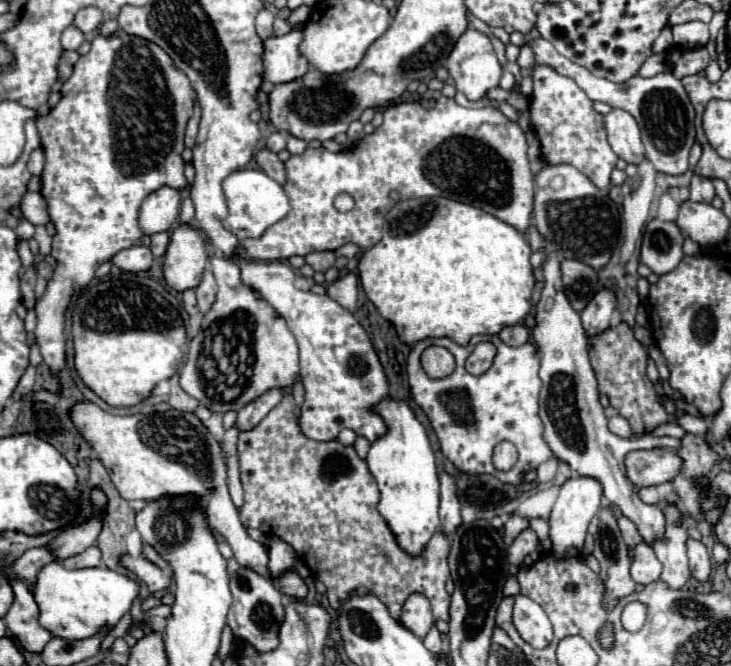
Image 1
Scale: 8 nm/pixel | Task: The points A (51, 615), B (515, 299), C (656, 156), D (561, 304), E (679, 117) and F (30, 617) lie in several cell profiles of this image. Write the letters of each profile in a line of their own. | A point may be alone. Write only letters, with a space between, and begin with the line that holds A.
A
B
C E
D
F

